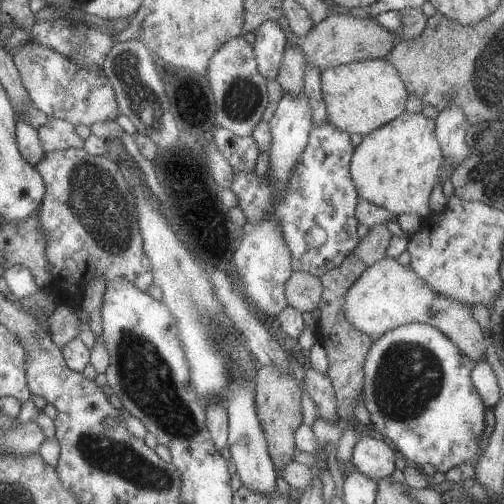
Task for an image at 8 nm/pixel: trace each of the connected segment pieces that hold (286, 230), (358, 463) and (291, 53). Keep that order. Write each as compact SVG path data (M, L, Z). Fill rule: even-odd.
M328 121L312 128L307 145L293 166L287 190L283 192L281 200L271 198L273 194L267 175L259 178L254 171L233 171L229 189L237 197L237 208L245 215L246 222L261 222L265 214L271 214L291 254L292 271L319 277L327 270L339 266L359 242L354 209L360 199L349 176L349 162L354 150L349 136ZM315 228L323 229L325 234L325 242L316 248Z
M360 438L355 442L351 455L350 462L355 470L375 481L390 476L395 470L396 453L383 440Z
M287 44L276 79L283 90L282 93L291 94L291 96L304 94L304 66L302 51L296 45Z

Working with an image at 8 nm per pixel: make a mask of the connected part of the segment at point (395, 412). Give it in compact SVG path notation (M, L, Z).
M410 323L385 332L372 342L363 362L361 392L370 424L393 443L397 454L413 465L430 464L440 473L460 463L473 463L474 467L478 461L479 438L485 430L487 406L469 378L473 366L471 360L459 354L447 336L425 323Z

